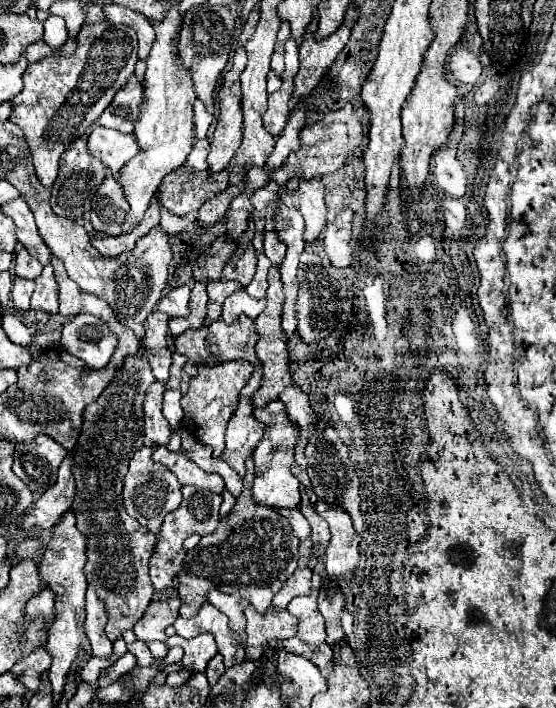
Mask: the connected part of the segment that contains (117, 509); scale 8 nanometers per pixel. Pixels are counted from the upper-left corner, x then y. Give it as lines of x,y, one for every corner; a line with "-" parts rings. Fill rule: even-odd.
146,356
126,358
112,384
86,408
86,422
78,440
80,448
74,452
76,498
72,512
76,514
78,530
88,538
86,572
100,572
98,594
106,602
106,636
112,642
122,638
124,630
134,628
154,594
148,576
148,560
156,546
156,536
126,514
120,498
120,484
128,472
128,462
132,454
144,446
142,400
154,380

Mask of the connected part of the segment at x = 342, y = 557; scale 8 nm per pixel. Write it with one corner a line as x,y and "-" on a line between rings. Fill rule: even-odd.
318,500
314,508
330,524
330,544
324,554
328,576
352,580
360,558
360,536
352,526
350,514
336,504
326,504
324,500

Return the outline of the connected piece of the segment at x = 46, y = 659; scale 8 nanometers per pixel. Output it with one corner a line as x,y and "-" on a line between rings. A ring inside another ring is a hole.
38,648
28,658
16,662
12,672
20,678
20,682
24,682
24,686
28,686
28,690
36,692
40,686
40,676
50,668
50,664
52,664
52,656
44,648

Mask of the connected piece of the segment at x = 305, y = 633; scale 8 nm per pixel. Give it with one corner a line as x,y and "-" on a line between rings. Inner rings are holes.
312,588
308,596
298,596
288,604
288,612
298,618
298,634
282,640
282,646
312,660
320,670
332,662
332,648
324,642
324,618
318,610
318,590

